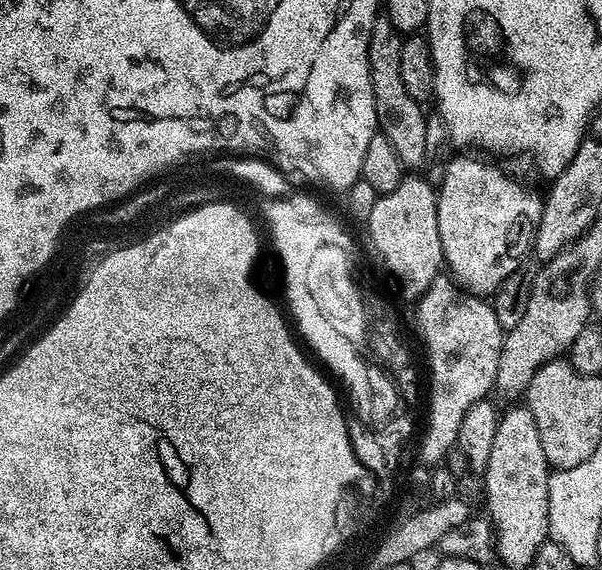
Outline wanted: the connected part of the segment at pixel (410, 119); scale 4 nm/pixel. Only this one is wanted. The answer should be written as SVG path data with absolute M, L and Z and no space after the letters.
M379 19L374 22L372 35L368 39L368 63L370 64L370 82L372 95L376 99L376 115L378 127L396 147L396 155L407 170L414 171L426 157L426 113L423 106L404 87L400 80L400 47L403 34L392 27L389 19Z

